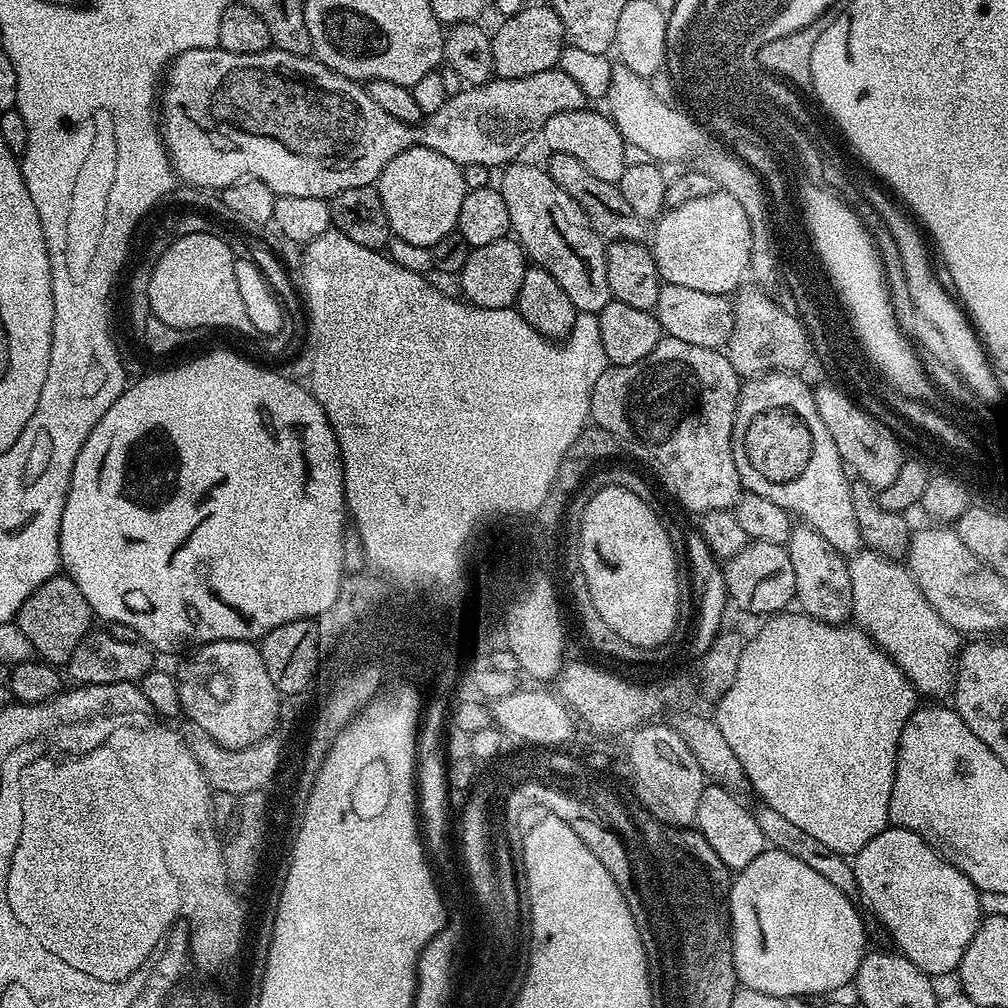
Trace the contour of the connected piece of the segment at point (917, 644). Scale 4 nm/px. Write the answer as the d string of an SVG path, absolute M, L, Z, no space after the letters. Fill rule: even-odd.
M861 550L851 557L848 569L850 590L854 594L852 614L855 623L904 671L921 697L949 695L955 685L961 633L926 602L911 571L899 559Z

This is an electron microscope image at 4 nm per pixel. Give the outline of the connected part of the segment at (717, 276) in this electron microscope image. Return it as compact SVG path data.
M719 190L707 192L702 198L694 198L677 208L668 208L655 221L654 227L656 233L652 236L650 247L663 283L687 286L688 289L700 290L705 294L725 297L735 293L745 283L743 280L749 275L748 266L754 260L754 233L750 230L750 218L746 218L746 210L742 210L738 198Z

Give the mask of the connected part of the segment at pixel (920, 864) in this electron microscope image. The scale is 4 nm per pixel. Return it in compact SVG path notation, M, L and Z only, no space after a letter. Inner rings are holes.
M889 826L878 838L870 838L866 846L857 852L852 860L859 895L864 895L872 912L888 927L897 949L907 956L914 966L918 966L927 976L939 978L948 976L959 969L966 954L966 946L974 938L982 919L980 892L958 871L953 864L946 862L918 834L908 829Z

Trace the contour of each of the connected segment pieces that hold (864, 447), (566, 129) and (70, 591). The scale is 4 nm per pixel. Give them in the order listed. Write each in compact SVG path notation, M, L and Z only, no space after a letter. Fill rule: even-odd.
M827 383L815 389L816 405L818 414L822 414L822 422L826 422L826 430L830 430L830 438L834 438L834 446L838 446L838 454L854 476L856 471L855 479L859 483L867 484L873 490L890 486L906 459L905 453L900 453L901 441L886 425L880 424L860 407L852 396L848 397L843 387Z
M587 107L554 114L554 118L544 123L542 140L544 139L549 153L571 154L573 158L578 158L578 162L582 162L582 166L587 166L596 177L611 184L619 184L622 174L629 166L624 149L624 138L615 122L603 111L601 113L592 111L591 107Z
M57 574L42 582L26 602L22 602L19 612L16 614L14 623L30 638L30 646L33 653L45 664L53 666L67 665L68 660L78 650L78 642L93 631L94 613L90 602L82 590L73 582L67 574Z

